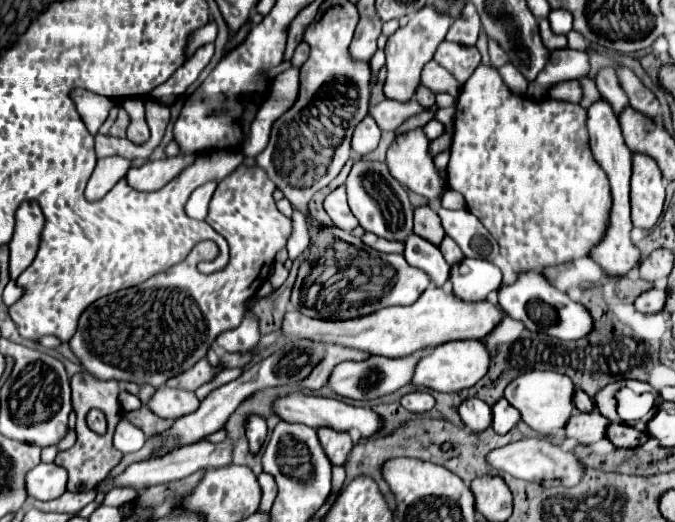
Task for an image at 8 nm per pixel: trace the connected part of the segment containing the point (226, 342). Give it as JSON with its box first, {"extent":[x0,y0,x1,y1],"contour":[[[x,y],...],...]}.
{"extent":[215,314,259,352],"contour":[[[245,314],[243,322],[235,328],[235,330],[227,330],[223,332],[215,342],[219,346],[219,340],[223,340],[222,351],[235,352],[249,352],[255,350],[259,344],[259,328],[257,328],[257,318],[253,314]]]}

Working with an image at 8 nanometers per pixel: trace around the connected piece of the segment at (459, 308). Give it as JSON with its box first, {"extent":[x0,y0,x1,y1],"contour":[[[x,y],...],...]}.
{"extent":[281,286,503,358],"contour":[[[429,286],[419,300],[411,306],[391,306],[371,312],[371,316],[359,316],[355,320],[315,320],[301,312],[285,312],[281,322],[281,334],[285,338],[305,338],[311,342],[339,344],[369,354],[381,354],[387,358],[403,358],[419,350],[433,350],[449,340],[485,338],[495,324],[503,318],[503,312],[491,302],[463,302],[445,288]]]}

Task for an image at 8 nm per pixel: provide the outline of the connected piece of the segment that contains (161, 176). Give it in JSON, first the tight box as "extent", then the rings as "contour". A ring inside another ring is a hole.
{"extent":[127,156,195,192],"contour":[[[175,156],[175,158],[145,162],[139,168],[129,168],[127,182],[135,190],[153,192],[157,188],[163,188],[171,178],[175,178],[193,160],[195,160],[195,156]]]}

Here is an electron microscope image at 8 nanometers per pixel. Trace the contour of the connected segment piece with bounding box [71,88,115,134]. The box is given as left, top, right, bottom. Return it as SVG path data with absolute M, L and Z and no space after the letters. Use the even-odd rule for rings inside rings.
M75 88L71 90L71 100L77 106L77 112L81 114L83 122L87 128L95 134L97 128L105 122L109 110L115 106L115 102L107 96L99 96L95 92L89 92L85 88Z

